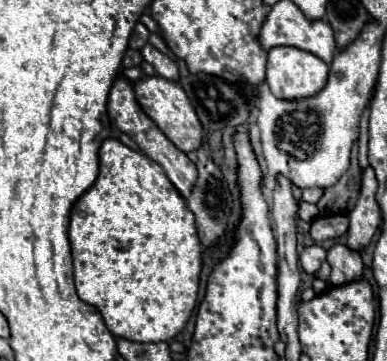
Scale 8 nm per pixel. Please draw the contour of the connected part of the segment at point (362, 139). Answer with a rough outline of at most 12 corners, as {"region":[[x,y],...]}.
{"region":[[368,110],[360,120],[358,161],[368,165]]}

